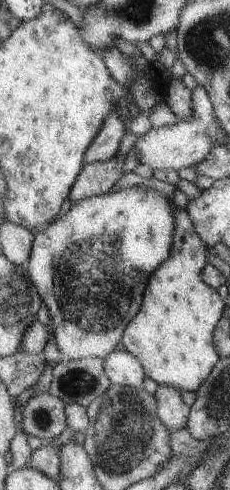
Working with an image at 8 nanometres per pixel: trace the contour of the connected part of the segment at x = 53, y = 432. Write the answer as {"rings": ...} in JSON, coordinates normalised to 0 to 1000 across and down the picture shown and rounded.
{"rings":[[[209,800],[135,810],[100,839],[104,884],[191,902],[248,894],[296,871],[283,831],[265,814]]]}

